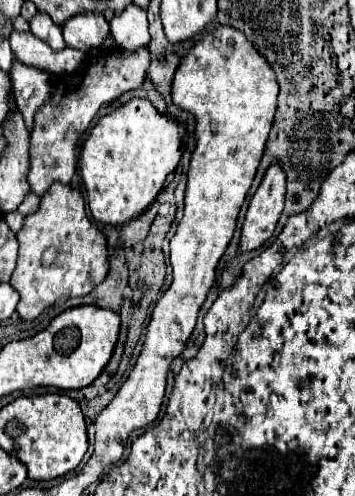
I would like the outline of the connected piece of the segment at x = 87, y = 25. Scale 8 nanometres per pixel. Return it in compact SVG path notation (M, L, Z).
M93 14L73 16L73 20L65 22L63 36L67 48L87 52L91 48L99 48L101 42L109 36L109 24L103 16L93 16Z

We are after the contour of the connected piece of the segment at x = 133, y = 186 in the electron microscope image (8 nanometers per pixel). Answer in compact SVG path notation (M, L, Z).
M133 98L103 116L81 146L81 178L91 216L97 222L121 226L139 218L163 190L167 176L181 160L183 126L159 114L149 100Z

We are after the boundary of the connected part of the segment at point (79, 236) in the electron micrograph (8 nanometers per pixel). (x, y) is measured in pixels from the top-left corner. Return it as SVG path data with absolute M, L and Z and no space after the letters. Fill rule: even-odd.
M53 184L49 194L41 198L41 206L35 214L25 218L23 228L17 234L19 258L11 276L11 286L19 292L21 300L17 312L23 320L35 320L43 310L57 300L77 298L89 294L107 276L107 244L105 236L89 222L85 212L85 200L79 188ZM47 248L55 248L59 254L51 266L43 266L41 258Z

